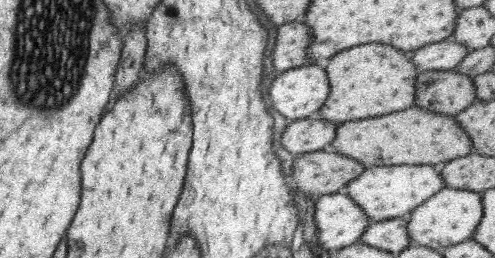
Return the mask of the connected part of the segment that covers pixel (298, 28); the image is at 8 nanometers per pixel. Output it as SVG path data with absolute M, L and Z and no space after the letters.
M301 20L288 22L277 26L276 45L272 51L272 65L275 74L282 74L290 68L297 68L313 63L307 57L307 47L311 43L309 25Z

